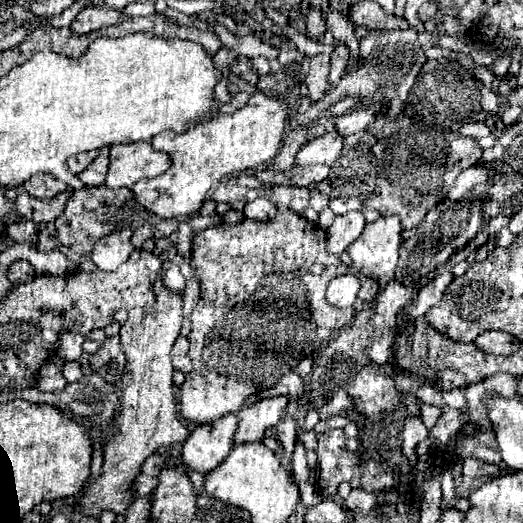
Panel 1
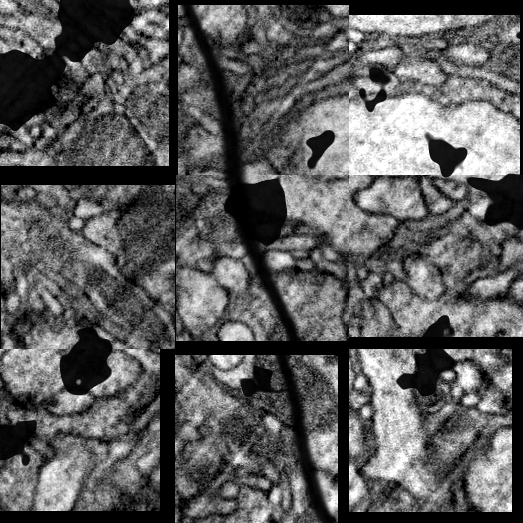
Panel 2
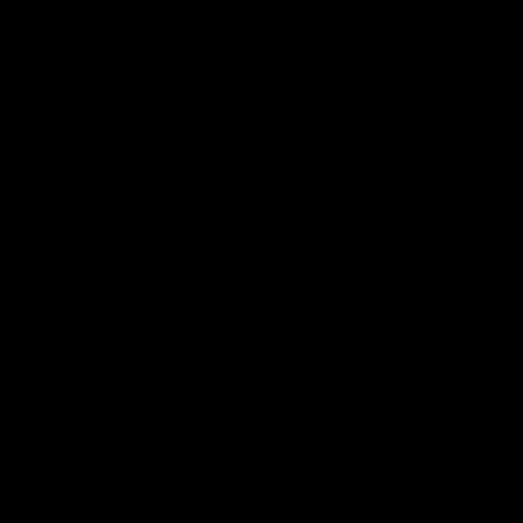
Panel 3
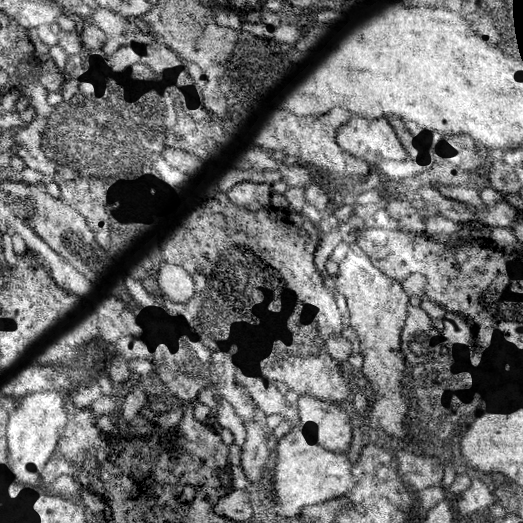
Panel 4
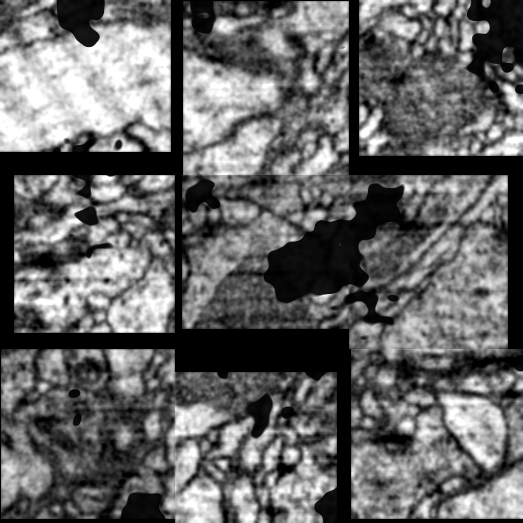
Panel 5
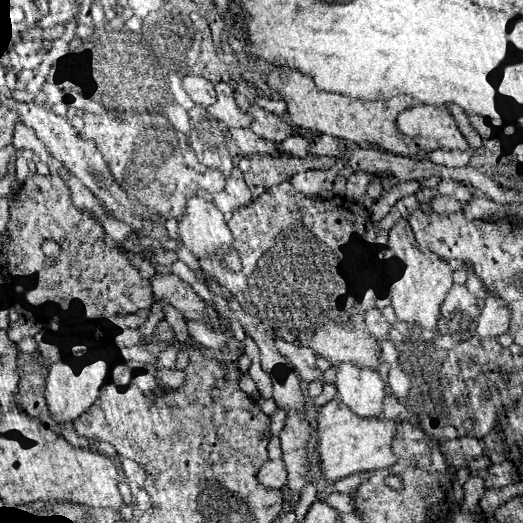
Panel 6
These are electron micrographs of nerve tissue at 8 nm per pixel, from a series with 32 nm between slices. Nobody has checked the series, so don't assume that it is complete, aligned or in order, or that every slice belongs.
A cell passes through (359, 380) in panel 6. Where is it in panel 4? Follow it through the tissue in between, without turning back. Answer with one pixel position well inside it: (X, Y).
(329, 424)

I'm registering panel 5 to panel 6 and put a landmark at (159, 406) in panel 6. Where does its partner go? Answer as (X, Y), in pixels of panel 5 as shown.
(391, 448)

